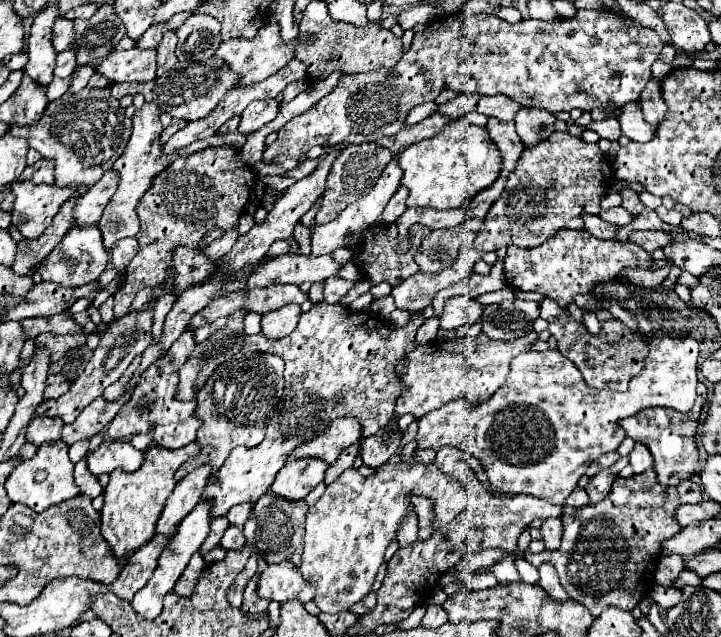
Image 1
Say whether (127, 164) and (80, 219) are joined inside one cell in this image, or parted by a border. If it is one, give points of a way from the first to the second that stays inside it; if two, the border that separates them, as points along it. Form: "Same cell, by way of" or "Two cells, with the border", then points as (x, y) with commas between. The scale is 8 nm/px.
Two cells, with the border (97, 225), (109, 200), (117, 193), (120, 174), (113, 169)

